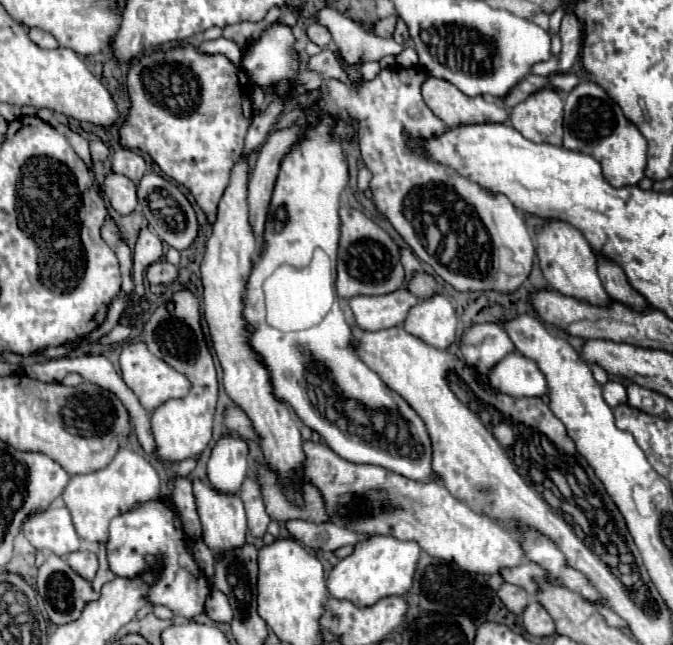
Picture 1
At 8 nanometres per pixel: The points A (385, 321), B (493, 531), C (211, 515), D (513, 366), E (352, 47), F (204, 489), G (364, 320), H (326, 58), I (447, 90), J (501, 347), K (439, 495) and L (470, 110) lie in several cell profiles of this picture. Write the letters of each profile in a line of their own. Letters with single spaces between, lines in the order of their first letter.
A G
B K
C F
D
E
H
I L
J

